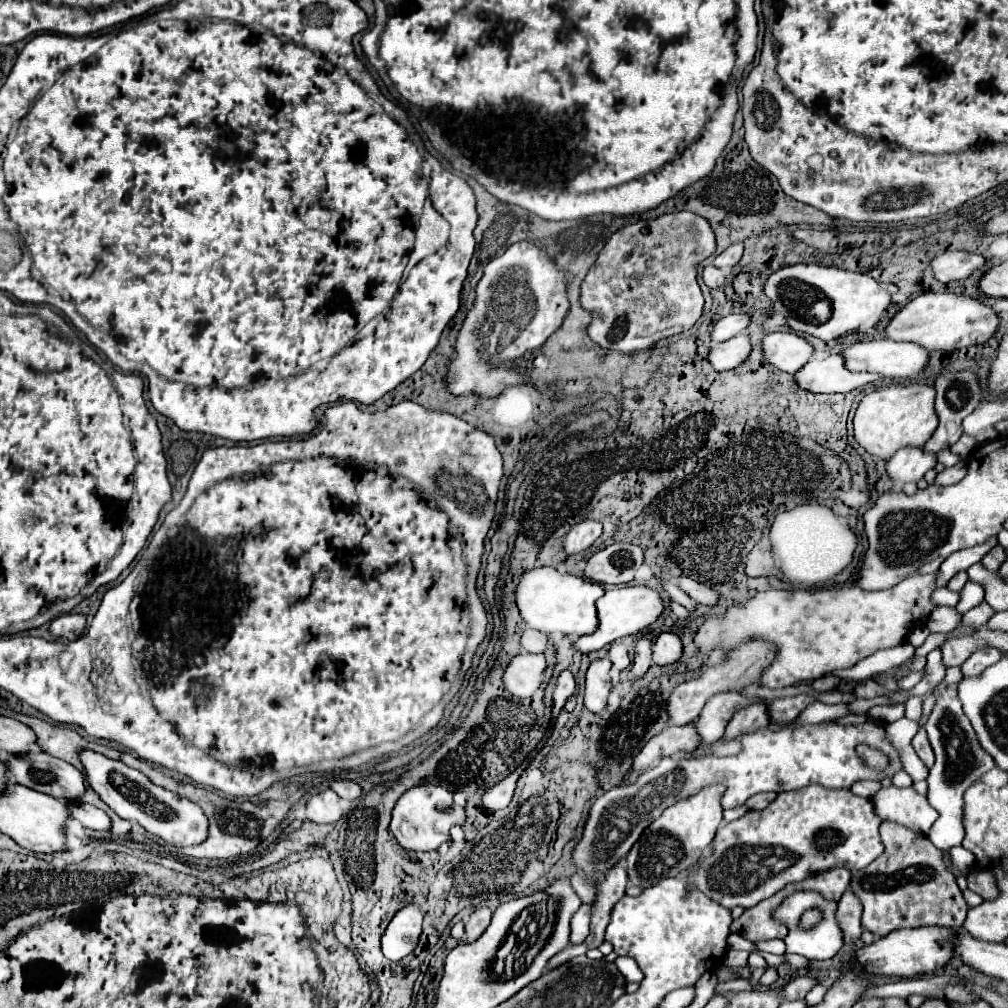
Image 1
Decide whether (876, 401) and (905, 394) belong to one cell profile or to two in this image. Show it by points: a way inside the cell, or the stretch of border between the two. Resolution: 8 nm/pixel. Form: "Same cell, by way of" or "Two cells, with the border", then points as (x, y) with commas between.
Same cell, by way of (892, 408)

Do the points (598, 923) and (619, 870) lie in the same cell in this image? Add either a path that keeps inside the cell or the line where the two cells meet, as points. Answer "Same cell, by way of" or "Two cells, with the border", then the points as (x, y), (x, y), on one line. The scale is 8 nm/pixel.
Same cell, by way of (605, 896)

